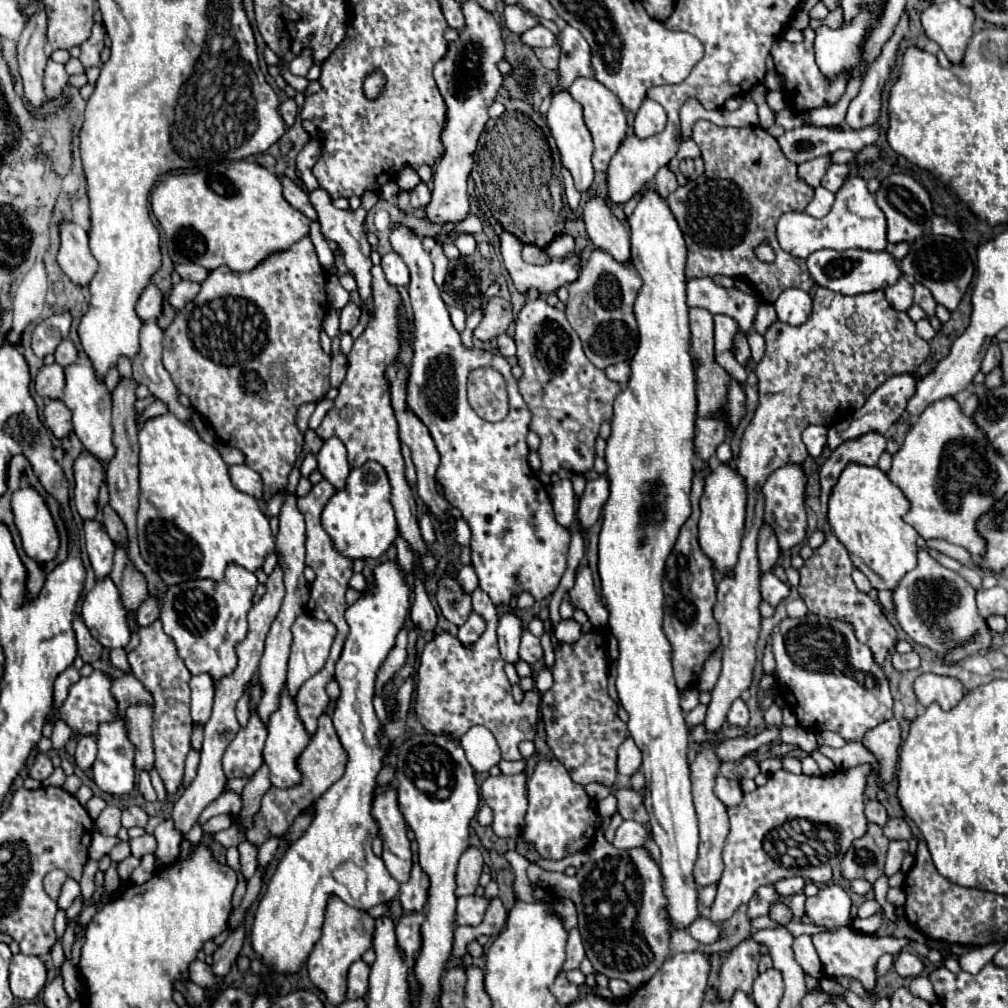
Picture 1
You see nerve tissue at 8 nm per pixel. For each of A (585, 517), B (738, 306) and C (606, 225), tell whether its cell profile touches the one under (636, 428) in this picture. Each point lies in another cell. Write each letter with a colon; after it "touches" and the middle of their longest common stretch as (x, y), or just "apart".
A: touches (608, 493)
B: touches (686, 294)
C: touches (630, 243)

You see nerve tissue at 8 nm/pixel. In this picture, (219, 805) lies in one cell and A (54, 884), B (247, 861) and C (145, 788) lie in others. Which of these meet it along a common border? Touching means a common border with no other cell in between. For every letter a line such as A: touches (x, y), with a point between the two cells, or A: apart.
A: apart
B: apart
C: apart

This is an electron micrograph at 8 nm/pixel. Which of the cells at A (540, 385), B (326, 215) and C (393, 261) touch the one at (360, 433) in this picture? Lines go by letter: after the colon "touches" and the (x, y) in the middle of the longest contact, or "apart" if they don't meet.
A: apart
B: touches (371, 288)
C: touches (387, 280)

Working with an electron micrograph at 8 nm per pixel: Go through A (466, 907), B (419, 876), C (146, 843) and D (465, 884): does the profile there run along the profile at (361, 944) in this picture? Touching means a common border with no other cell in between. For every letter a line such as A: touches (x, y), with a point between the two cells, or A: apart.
A: apart
B: apart
C: apart
D: apart

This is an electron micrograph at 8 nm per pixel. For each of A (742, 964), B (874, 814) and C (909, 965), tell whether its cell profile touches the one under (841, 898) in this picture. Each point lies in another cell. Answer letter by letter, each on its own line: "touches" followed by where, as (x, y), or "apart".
A: apart
B: apart
C: apart

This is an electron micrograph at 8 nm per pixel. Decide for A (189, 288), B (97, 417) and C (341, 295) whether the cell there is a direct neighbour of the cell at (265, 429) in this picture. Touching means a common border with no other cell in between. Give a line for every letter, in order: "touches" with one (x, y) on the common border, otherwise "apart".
A: touches (191, 300)
B: apart
C: touches (325, 292)

